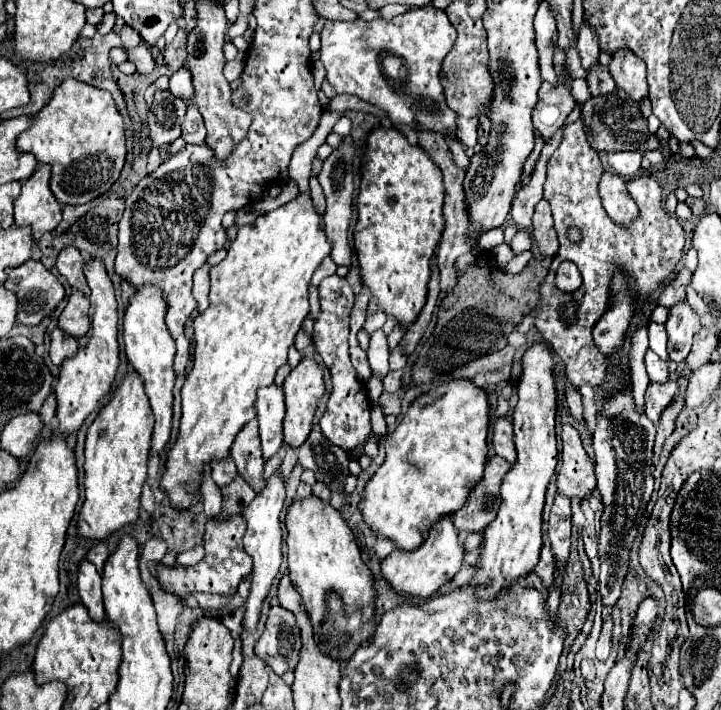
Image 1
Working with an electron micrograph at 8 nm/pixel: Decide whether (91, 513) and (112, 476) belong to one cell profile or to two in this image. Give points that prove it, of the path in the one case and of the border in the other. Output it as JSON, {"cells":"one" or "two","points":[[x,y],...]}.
{"cells":"one","points":[[92,513]]}

